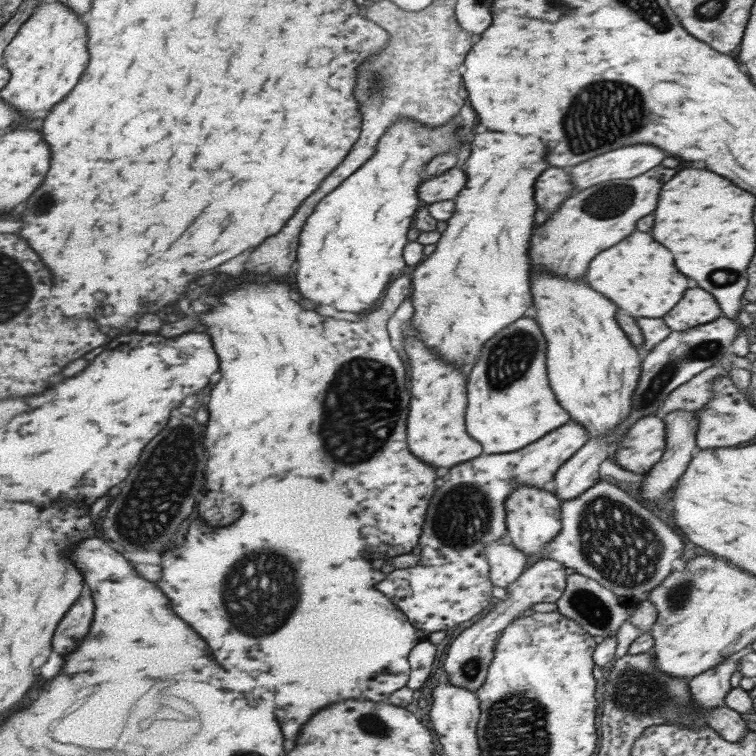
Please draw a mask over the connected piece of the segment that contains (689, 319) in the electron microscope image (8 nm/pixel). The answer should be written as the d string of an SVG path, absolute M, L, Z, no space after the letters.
M691 288L683 298L663 316L671 332L683 332L697 326L705 326L721 318L721 308L715 298L703 288Z

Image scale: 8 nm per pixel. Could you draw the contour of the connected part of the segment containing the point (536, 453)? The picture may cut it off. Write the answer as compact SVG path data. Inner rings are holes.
M569 420L521 450L487 454L453 466L441 478L441 486L437 486L427 504L417 544L421 548L417 564L393 570L377 584L377 590L391 598L395 608L405 614L411 626L423 630L425 634L447 632L453 626L479 616L489 608L493 590L485 548L493 542L499 544L507 534L505 500L517 488L549 488L559 466L563 466L563 462L587 444L587 440L589 436L585 428ZM469 486L477 492L469 492Z

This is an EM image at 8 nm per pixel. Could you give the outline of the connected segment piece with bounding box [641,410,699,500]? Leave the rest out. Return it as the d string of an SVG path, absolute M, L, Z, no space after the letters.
M673 410L669 412L663 422L665 422L665 452L659 458L659 462L645 474L645 480L641 482L641 496L647 500L659 500L663 496L663 492L683 474L683 470L687 468L687 462L691 460L693 452L699 450L697 446L697 428L699 428L699 420L695 418L697 412L693 410Z

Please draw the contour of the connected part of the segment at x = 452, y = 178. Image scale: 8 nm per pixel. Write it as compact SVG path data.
M455 166L443 174L425 178L417 188L417 198L425 204L449 200L463 188L463 184L465 184L465 174L461 170L457 170L457 166Z

